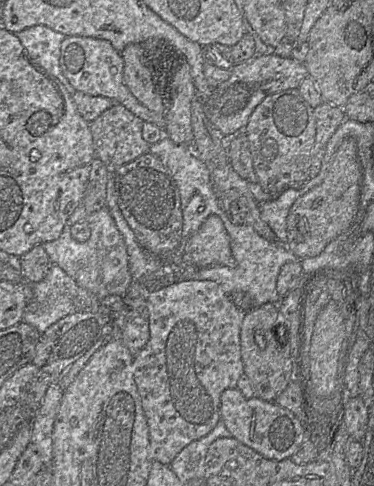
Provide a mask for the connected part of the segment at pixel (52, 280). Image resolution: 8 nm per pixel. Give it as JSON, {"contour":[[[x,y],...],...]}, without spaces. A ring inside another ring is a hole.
{"contour":[[[52,264],[43,280],[31,283],[33,296],[22,321],[43,333],[50,325],[76,311],[78,284],[57,265]]]}

